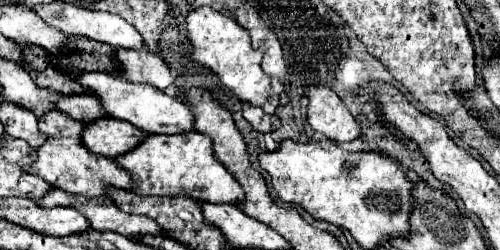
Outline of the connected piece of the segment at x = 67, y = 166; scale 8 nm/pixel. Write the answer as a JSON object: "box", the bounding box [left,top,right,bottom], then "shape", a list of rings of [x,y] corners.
{"box":[31,110,133,198],"shape":[[[57,110],[43,116],[43,120],[39,120],[39,128],[47,132],[47,144],[37,148],[37,160],[31,166],[31,172],[55,184],[55,188],[61,188],[85,198],[109,198],[109,186],[123,188],[123,190],[131,188],[131,180],[133,180],[131,172],[123,170],[115,160],[87,152],[87,148],[81,144],[83,142],[81,134],[85,128],[83,122],[73,120],[65,112]]]}

